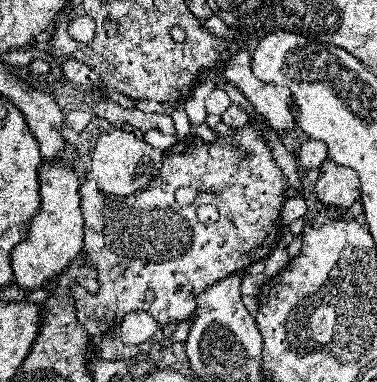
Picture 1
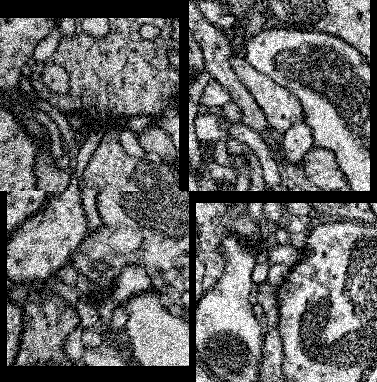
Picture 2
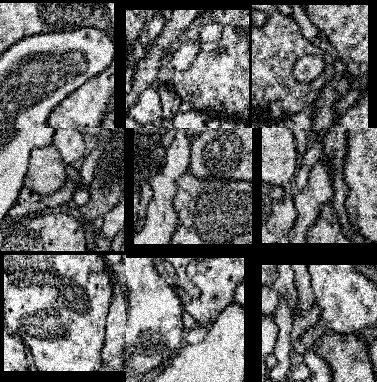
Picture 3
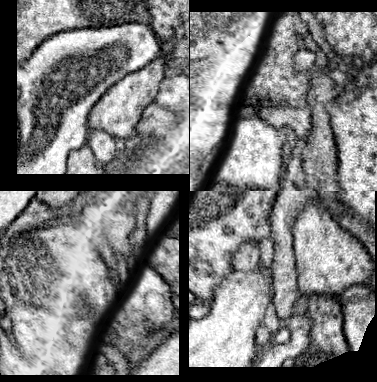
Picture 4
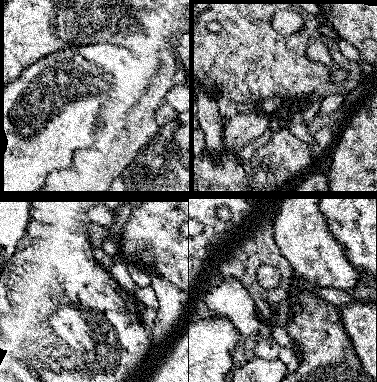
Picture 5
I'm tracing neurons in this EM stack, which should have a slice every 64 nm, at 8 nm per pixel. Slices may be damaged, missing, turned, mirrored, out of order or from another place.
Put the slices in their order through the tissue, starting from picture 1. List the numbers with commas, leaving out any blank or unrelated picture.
1, 5, 2, 3, 4

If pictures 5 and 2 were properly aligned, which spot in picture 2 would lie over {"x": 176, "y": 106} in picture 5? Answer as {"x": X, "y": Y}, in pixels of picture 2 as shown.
{"x": 218, "y": 99}

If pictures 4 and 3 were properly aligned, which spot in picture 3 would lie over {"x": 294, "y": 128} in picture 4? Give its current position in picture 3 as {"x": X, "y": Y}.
{"x": 311, "y": 129}

